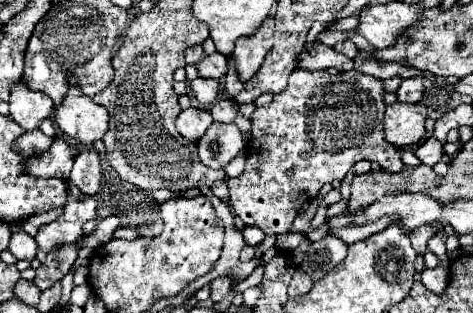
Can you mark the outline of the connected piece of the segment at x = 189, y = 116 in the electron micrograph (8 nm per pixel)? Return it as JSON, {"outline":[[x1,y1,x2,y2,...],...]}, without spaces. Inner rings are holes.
{"outline":[[189,107,185,111,179,113,179,119,175,121,175,127,179,129,179,133,191,141,197,141,199,137,203,137,203,133,207,131,207,127,213,123,211,113,209,111,201,111,195,107]]}

